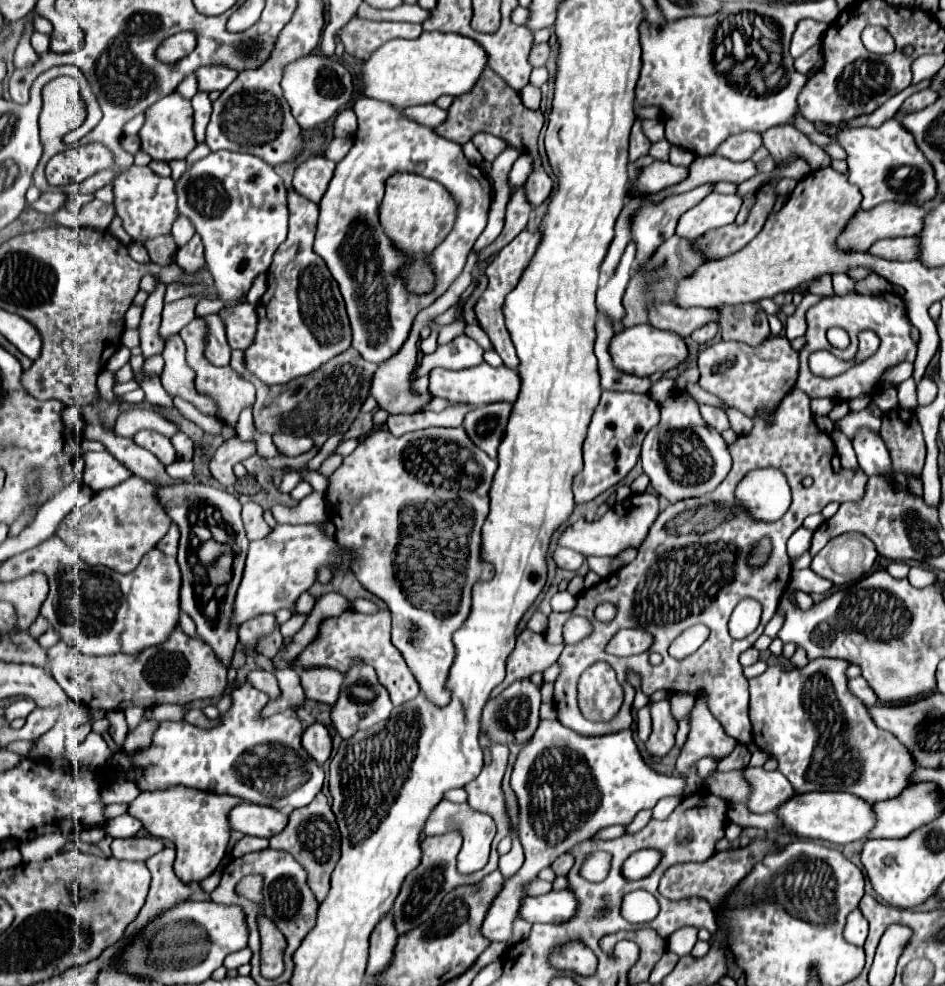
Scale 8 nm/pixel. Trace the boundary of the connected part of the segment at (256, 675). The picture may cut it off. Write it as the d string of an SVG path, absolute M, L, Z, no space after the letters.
M253 670L253 672L247 676L247 680L249 680L257 690L269 694L273 700L279 698L279 694L281 694L275 676L269 674L269 672L265 672L265 670Z

